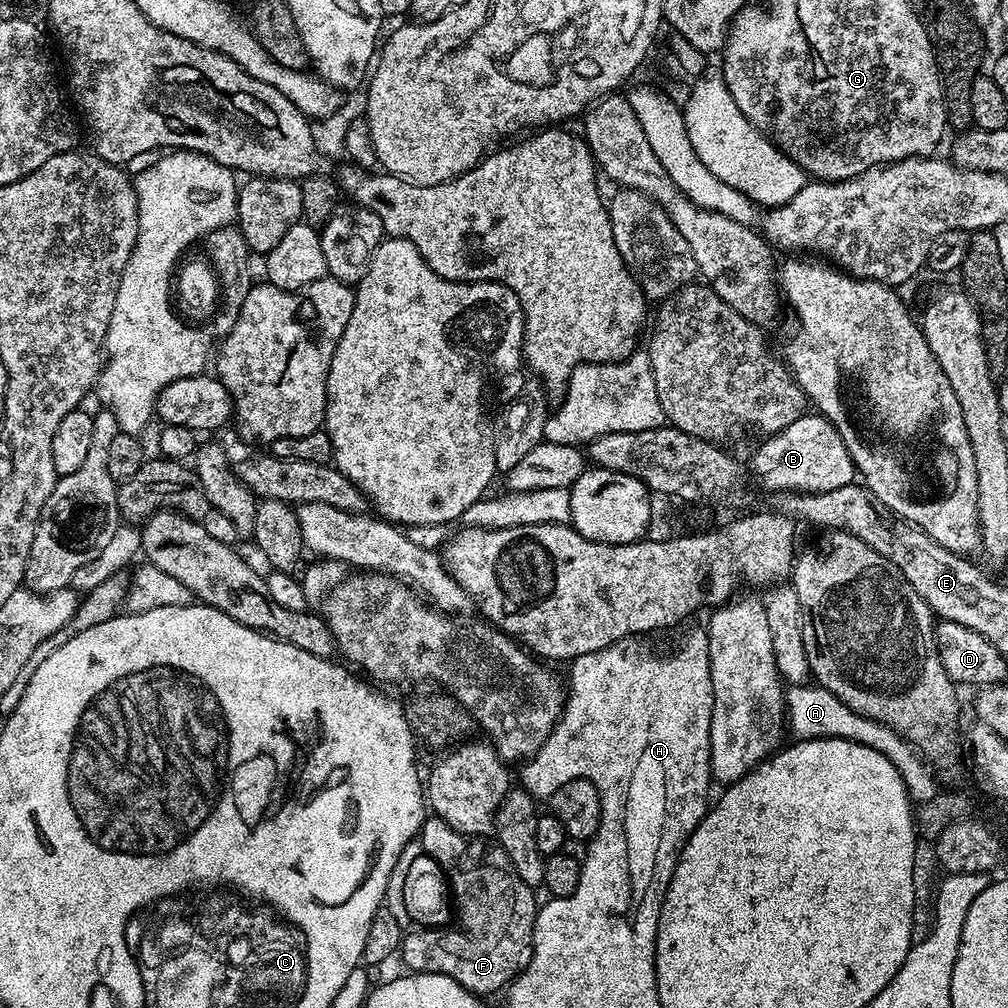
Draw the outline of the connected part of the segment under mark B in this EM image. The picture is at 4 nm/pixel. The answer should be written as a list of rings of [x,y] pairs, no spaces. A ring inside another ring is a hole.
[[[805,414],[799,416],[794,422],[790,422],[790,426],[786,426],[781,432],[771,433],[767,437],[768,440],[756,453],[752,456],[752,468],[750,464],[750,472],[760,479],[760,484],[766,491],[772,492],[771,494],[783,494],[786,492],[825,492],[826,490],[838,490],[838,486],[846,486],[853,483],[857,479],[858,473],[856,470],[856,463],[850,458],[850,450],[846,450],[846,442],[842,438],[842,434],[838,434],[838,430],[832,423],[830,423],[825,416],[819,414]]]

